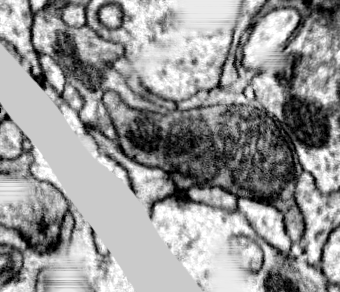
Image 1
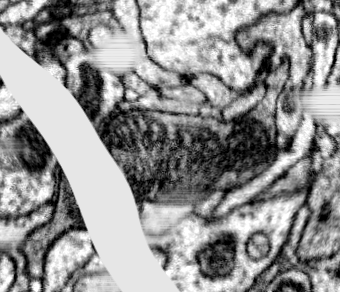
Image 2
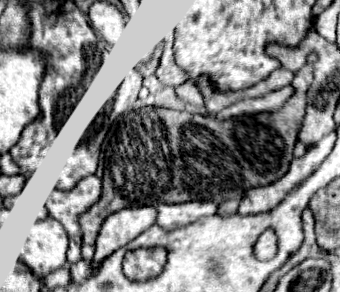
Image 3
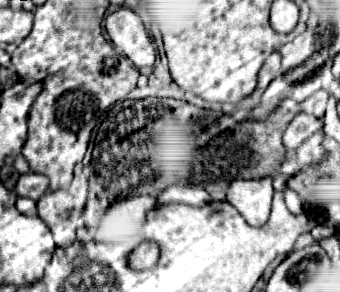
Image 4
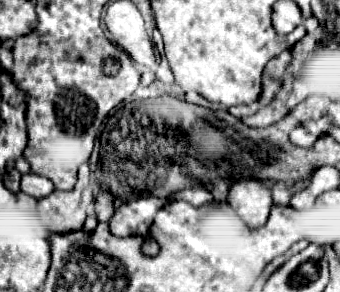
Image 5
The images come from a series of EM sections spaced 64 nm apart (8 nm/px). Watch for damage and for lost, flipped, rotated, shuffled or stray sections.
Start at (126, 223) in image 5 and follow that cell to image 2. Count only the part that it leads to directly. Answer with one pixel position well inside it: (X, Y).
(73, 248)

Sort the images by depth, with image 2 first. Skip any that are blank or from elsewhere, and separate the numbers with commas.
2, 3, 1, 4, 5

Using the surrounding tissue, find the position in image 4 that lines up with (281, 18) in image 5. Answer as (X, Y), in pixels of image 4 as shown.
(282, 16)

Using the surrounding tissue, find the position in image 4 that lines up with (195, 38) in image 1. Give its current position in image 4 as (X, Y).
(195, 30)

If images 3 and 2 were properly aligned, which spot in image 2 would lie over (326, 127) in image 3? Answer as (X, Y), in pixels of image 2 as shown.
(298, 118)

